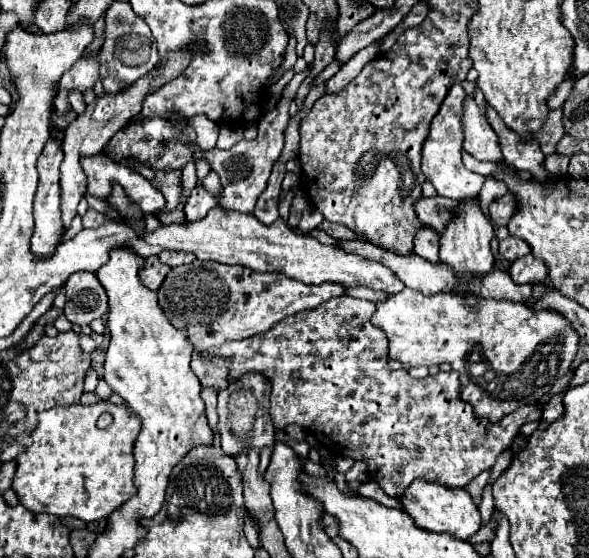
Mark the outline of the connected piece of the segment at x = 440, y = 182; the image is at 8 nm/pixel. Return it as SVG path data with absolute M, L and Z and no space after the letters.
M460 83L452 85L448 91L446 99L442 101L442 107L438 115L432 119L428 139L424 141L422 147L422 173L426 179L434 185L438 195L450 197L450 199L474 199L478 197L486 177L468 171L462 165L462 141L464 141L464 131L462 131L462 103L464 103L464 89Z

